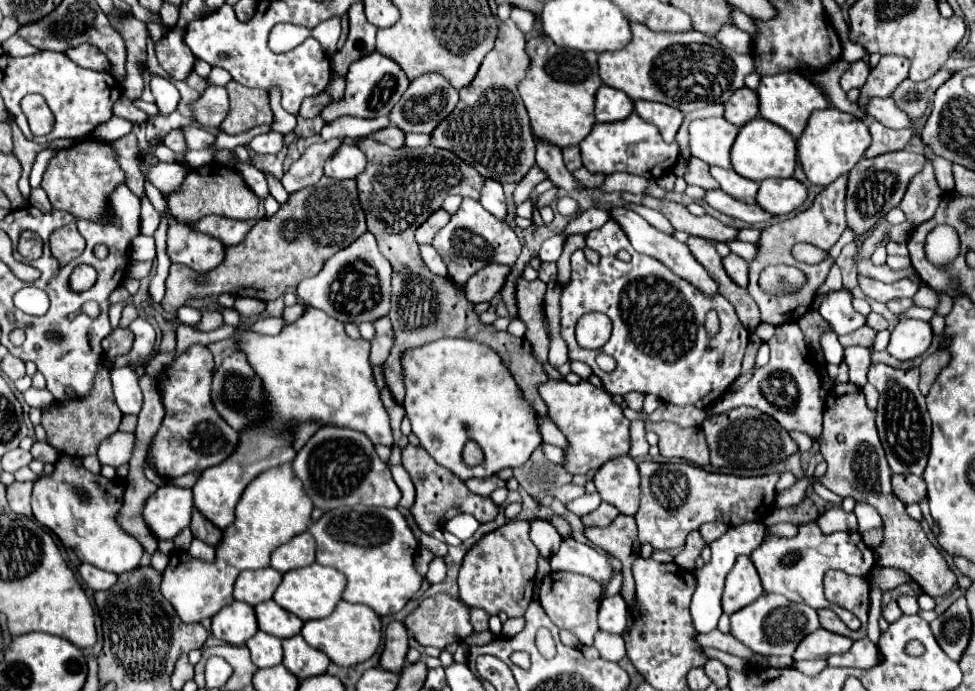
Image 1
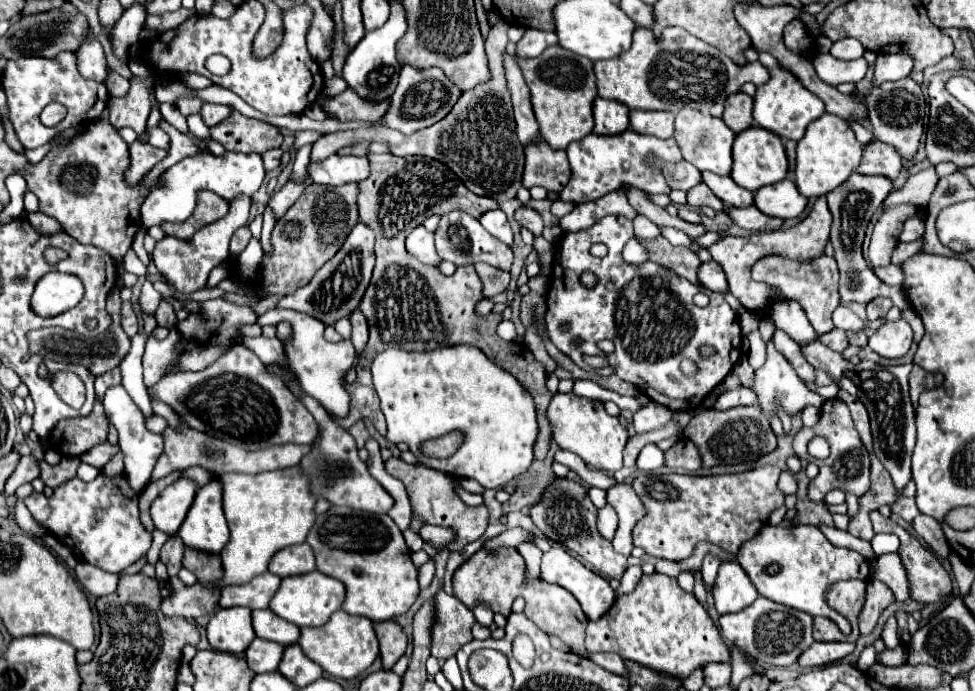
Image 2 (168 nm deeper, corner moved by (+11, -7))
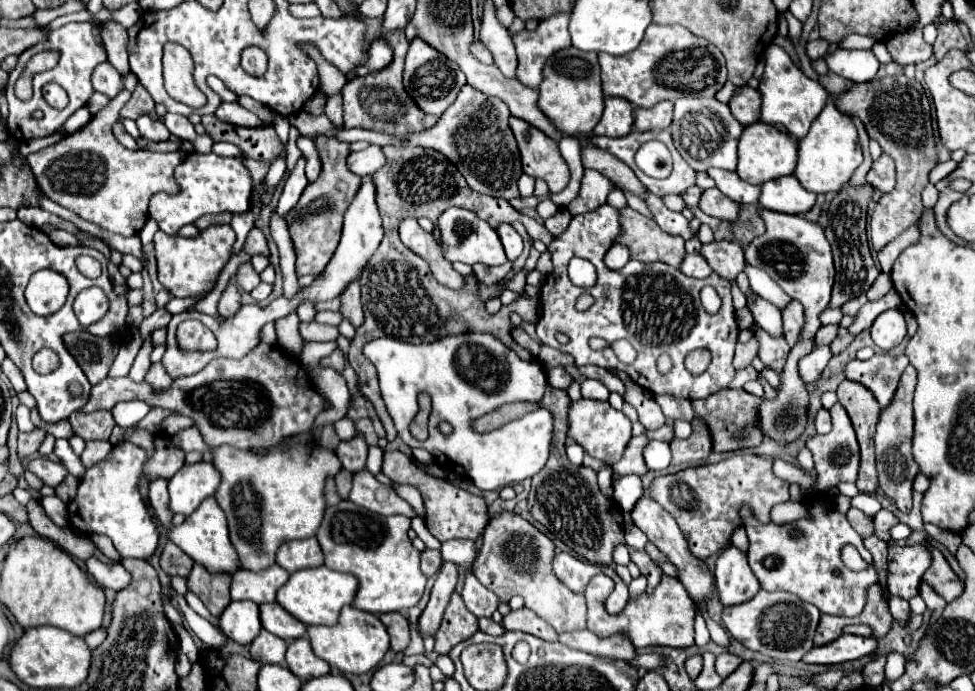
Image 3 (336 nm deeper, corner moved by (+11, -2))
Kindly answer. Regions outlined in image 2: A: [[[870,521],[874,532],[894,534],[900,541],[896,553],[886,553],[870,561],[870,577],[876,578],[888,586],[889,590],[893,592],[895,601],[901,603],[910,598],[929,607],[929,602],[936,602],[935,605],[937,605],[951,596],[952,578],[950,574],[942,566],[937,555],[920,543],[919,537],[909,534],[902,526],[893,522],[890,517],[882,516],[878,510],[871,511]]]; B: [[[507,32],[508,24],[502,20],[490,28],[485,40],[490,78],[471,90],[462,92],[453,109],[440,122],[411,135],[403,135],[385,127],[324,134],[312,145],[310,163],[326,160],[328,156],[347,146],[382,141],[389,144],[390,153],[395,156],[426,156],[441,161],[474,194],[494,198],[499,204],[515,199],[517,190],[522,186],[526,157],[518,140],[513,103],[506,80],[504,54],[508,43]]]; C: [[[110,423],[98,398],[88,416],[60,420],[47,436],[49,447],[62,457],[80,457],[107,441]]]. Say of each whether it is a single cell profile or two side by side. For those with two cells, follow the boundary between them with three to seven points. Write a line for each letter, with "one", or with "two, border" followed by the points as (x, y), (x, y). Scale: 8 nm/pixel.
A: two, border (897, 552), (907, 574), (907, 587), (910, 597)
B: one
C: one

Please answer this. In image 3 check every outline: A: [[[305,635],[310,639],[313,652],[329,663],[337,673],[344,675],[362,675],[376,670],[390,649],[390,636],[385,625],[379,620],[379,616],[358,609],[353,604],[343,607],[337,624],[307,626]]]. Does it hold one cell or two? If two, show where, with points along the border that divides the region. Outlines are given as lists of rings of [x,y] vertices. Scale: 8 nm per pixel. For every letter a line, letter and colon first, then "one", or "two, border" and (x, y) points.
A: one

